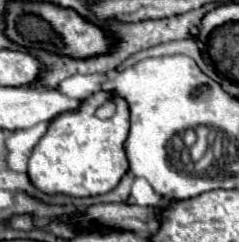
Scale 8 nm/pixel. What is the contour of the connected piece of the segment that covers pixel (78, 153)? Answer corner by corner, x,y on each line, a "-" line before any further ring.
103,91
87,97
79,111
63,113
49,123
47,133
33,147
29,157
29,181
43,193
91,197
111,191
129,169
125,155
125,139
129,135
130,119
127,102
116,97
113,119
95,117
95,109
105,101

